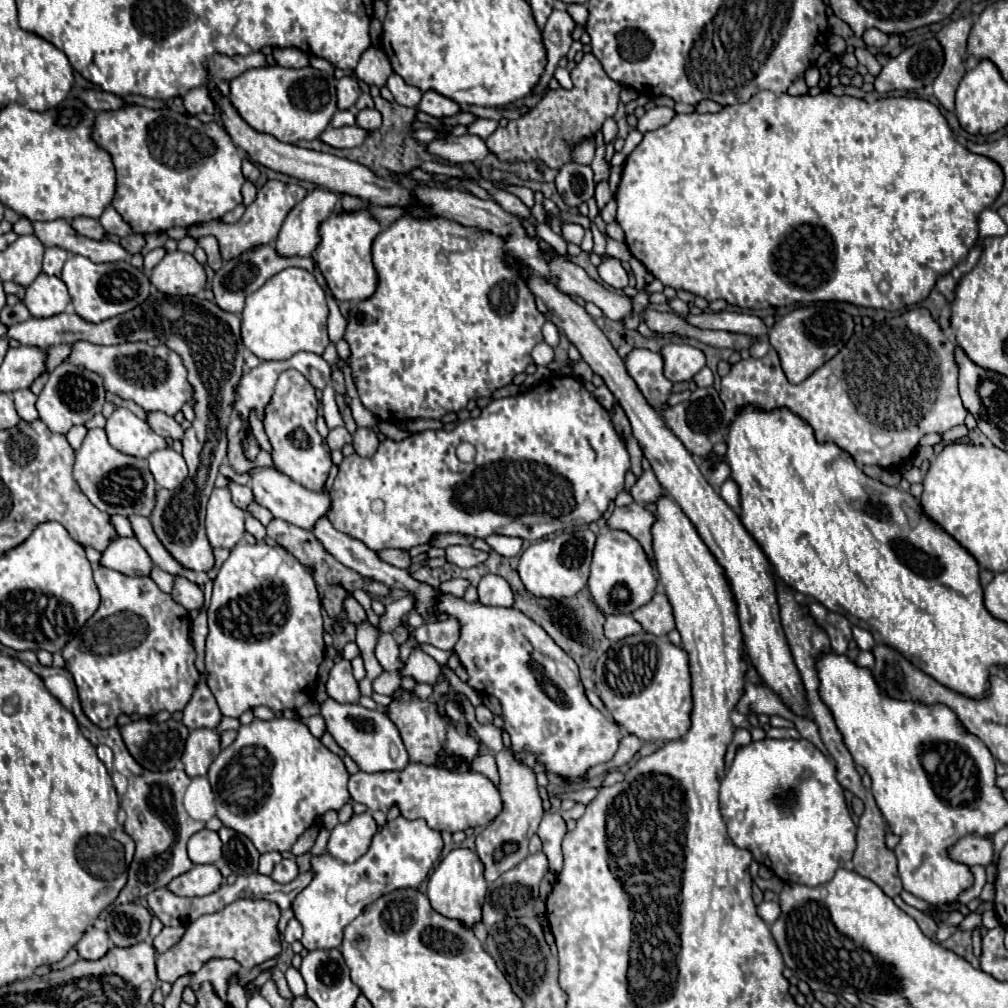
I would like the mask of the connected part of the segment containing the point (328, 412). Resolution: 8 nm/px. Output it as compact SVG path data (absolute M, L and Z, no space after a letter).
M330 385L324 387L324 391L322 391L322 409L324 409L326 425L328 425L330 429L344 425L342 415L340 415L340 411L338 411L338 407L336 407L336 401L334 401L334 389L332 389Z

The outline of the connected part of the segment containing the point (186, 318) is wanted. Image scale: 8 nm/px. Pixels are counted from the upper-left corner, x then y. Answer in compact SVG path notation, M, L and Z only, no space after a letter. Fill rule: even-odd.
M152 289L150 297L136 309L100 321L88 323L76 313L60 313L54 317L38 319L30 317L24 323L8 327L10 339L20 341L20 345L46 349L50 345L64 345L74 341L90 341L96 345L116 345L126 341L146 341L158 337L168 349L176 351L188 371L188 383L192 383L192 393L196 399L192 427L184 431L184 459L188 463L188 479L174 491L156 489L156 507L152 509L150 523L154 533L168 549L168 553L184 567L192 571L208 571L214 565L212 547L204 531L206 501L214 489L214 479L218 475L220 463L226 459L226 429L232 417L232 403L236 399L236 383L244 373L244 343L240 339L240 317L220 309L214 301L200 297L172 297Z

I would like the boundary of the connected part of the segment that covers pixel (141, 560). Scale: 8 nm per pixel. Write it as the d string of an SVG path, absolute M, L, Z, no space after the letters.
M118 537L108 543L98 561L102 567L120 571L130 577L144 577L152 569L152 561L134 537Z

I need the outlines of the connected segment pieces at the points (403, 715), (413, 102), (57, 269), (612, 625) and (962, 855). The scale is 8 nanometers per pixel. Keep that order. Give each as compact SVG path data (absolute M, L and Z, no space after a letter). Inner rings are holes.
M396 691L394 693L394 703L388 707L388 717L400 729L400 735L404 739L406 751L412 761L418 761L424 765L436 765L436 755L444 747L446 755L448 755L446 769L452 769L454 761L458 757L466 757L468 761L472 761L478 753L478 743L476 743L476 739L472 739L466 733L464 725L456 725L448 717L440 717L434 703L414 699L414 697L410 697L410 691Z
M392 73L388 77L388 83L386 87L390 89L390 93L394 95L394 99L400 103L400 105L406 105L406 107L416 107L422 99L422 91L418 87L412 87L412 85L406 85L404 81L398 79L396 73Z
M48 247L46 253L44 253L44 273L48 275L60 275L62 273L62 267L64 267L64 261L66 261L68 253L60 247Z
M608 615L604 621L604 635L608 641L618 641L642 631L642 625L630 615Z
M966 835L964 839L958 839L950 849L948 855L956 859L956 863L964 865L988 865L992 861L994 849L992 841L980 835Z

